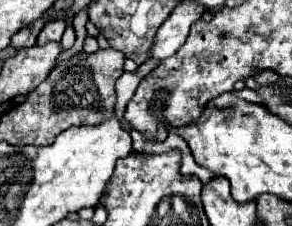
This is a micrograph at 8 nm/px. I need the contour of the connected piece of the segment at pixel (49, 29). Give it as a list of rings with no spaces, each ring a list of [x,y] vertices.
[[[49,21],[43,31],[37,37],[37,45],[45,45],[47,41],[61,41],[61,35],[65,31],[65,21]]]

